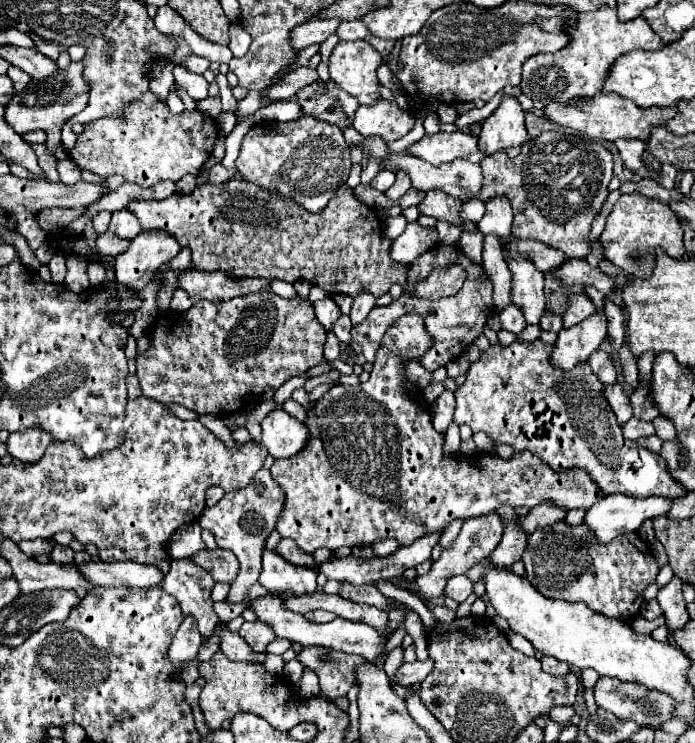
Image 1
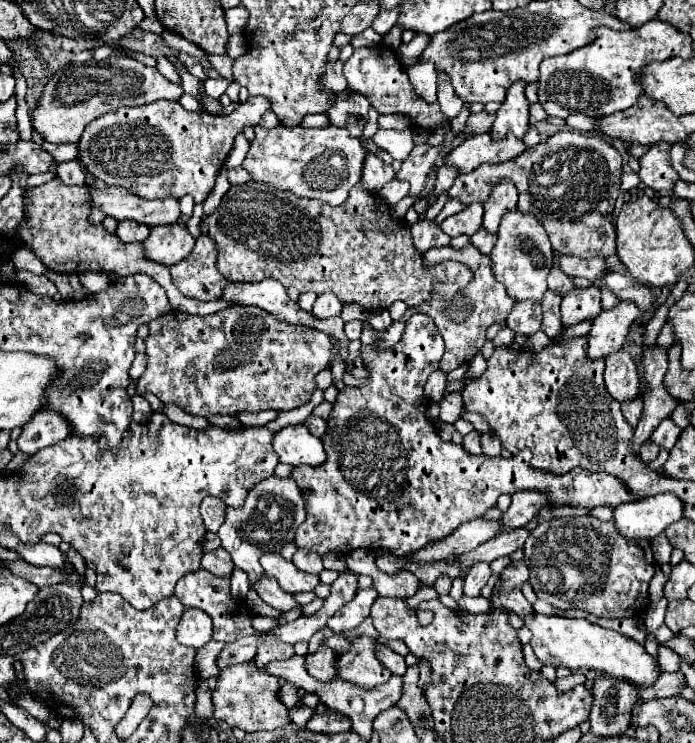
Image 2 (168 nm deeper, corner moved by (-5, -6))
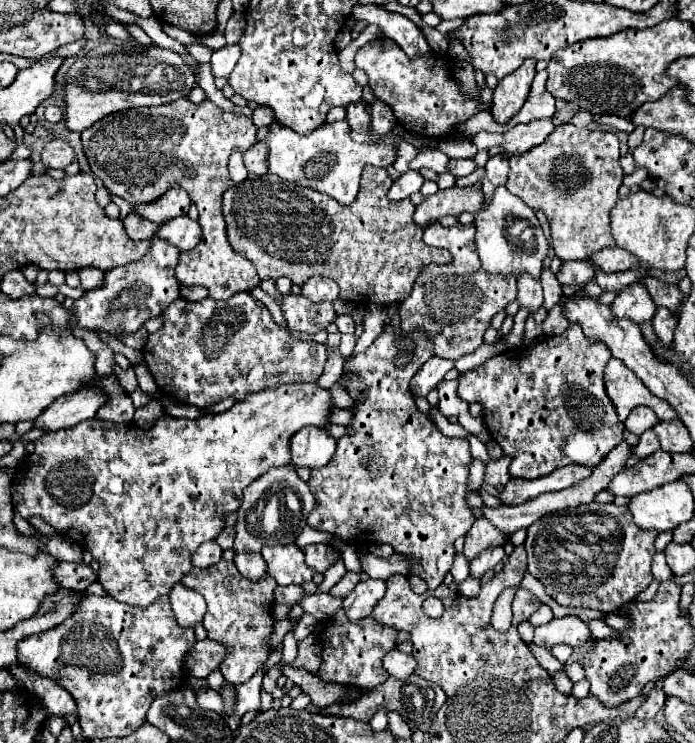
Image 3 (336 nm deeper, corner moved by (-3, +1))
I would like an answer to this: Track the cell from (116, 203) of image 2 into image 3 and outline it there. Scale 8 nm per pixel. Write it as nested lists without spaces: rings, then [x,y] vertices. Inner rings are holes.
[[[172,188],[168,190],[168,194],[160,196],[156,202],[152,204],[140,204],[140,206],[134,206],[134,212],[142,214],[144,218],[148,218],[150,222],[156,222],[156,224],[164,224],[166,220],[170,218],[176,218],[176,216],[184,216],[188,214],[188,208],[190,208],[190,196],[184,188]]]

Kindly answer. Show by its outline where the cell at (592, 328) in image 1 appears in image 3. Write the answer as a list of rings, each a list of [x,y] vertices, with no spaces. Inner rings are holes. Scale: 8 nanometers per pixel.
[[[644,284],[626,286],[612,304],[612,314],[616,318],[630,318],[636,324],[650,320],[656,312],[656,304],[652,302]]]

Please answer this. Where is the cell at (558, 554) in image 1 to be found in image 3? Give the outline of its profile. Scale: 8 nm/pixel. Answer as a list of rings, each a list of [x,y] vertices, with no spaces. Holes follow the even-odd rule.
[[[584,504],[572,510],[562,510],[556,514],[548,514],[534,522],[528,528],[528,538],[524,542],[528,552],[528,572],[536,576],[548,596],[552,596],[562,606],[582,606],[600,612],[616,612],[630,600],[634,600],[640,592],[644,592],[650,582],[654,580],[650,564],[654,558],[654,540],[656,530],[638,528],[632,522],[632,514],[628,506],[614,506],[614,504]]]

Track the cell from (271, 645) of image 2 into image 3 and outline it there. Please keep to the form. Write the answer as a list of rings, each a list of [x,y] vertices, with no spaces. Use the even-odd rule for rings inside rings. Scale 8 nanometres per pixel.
[[[224,558],[210,568],[196,568],[188,572],[182,580],[184,586],[194,588],[204,594],[208,604],[208,616],[204,620],[204,628],[208,638],[220,642],[226,648],[224,662],[220,664],[220,672],[230,684],[246,682],[264,662],[266,662],[266,640],[272,634],[274,618],[274,588],[276,582],[270,576],[264,576],[260,582],[248,582],[240,578],[234,562],[226,562]]]

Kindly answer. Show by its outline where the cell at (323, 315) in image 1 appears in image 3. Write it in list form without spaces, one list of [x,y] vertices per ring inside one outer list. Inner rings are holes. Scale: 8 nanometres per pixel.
[[[312,276],[302,284],[302,296],[310,298],[312,302],[334,302],[338,298],[338,284],[324,276]]]

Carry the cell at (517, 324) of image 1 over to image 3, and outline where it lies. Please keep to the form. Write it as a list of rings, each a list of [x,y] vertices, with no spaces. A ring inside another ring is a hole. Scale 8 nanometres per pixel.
[[[518,274],[518,302],[522,308],[536,312],[542,306],[540,280],[530,278],[530,274]]]

